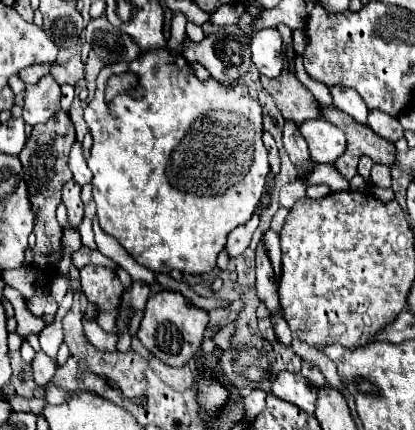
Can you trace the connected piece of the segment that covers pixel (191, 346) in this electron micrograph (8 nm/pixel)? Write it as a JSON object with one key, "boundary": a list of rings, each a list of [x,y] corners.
{"boundary":[[[160,291],[152,295],[146,303],[146,313],[138,329],[138,339],[162,363],[170,367],[182,367],[200,349],[206,327],[208,327],[208,313],[204,309],[192,305],[182,293]]]}

